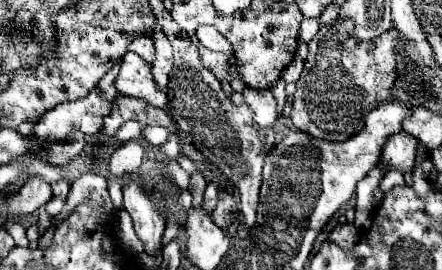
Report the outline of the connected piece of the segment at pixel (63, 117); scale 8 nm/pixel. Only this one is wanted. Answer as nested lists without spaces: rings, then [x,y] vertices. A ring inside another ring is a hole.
[[[92,90],[80,102],[64,102],[44,114],[40,122],[36,122],[38,144],[44,138],[50,140],[66,140],[72,130],[82,130],[84,134],[98,134],[104,128],[102,118],[112,112],[110,100],[100,96],[100,90]]]

